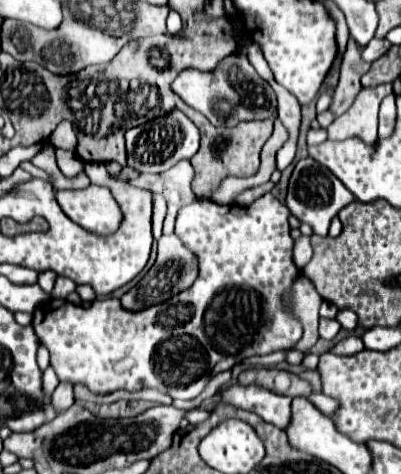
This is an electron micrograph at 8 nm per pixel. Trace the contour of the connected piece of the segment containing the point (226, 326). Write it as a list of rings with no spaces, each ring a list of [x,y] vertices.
[[[265,194],[249,206],[221,206],[211,200],[197,200],[181,208],[175,224],[175,234],[199,262],[199,276],[185,292],[141,312],[121,308],[119,298],[93,300],[89,308],[59,298],[39,304],[33,312],[31,326],[39,344],[49,350],[51,368],[57,378],[71,384],[81,382],[95,394],[155,388],[167,392],[173,400],[191,400],[201,394],[213,374],[231,370],[243,358],[293,348],[301,340],[303,328],[283,310],[281,302],[283,292],[299,274],[299,268],[293,264],[293,238],[289,234],[287,218],[287,206],[273,194]]]

